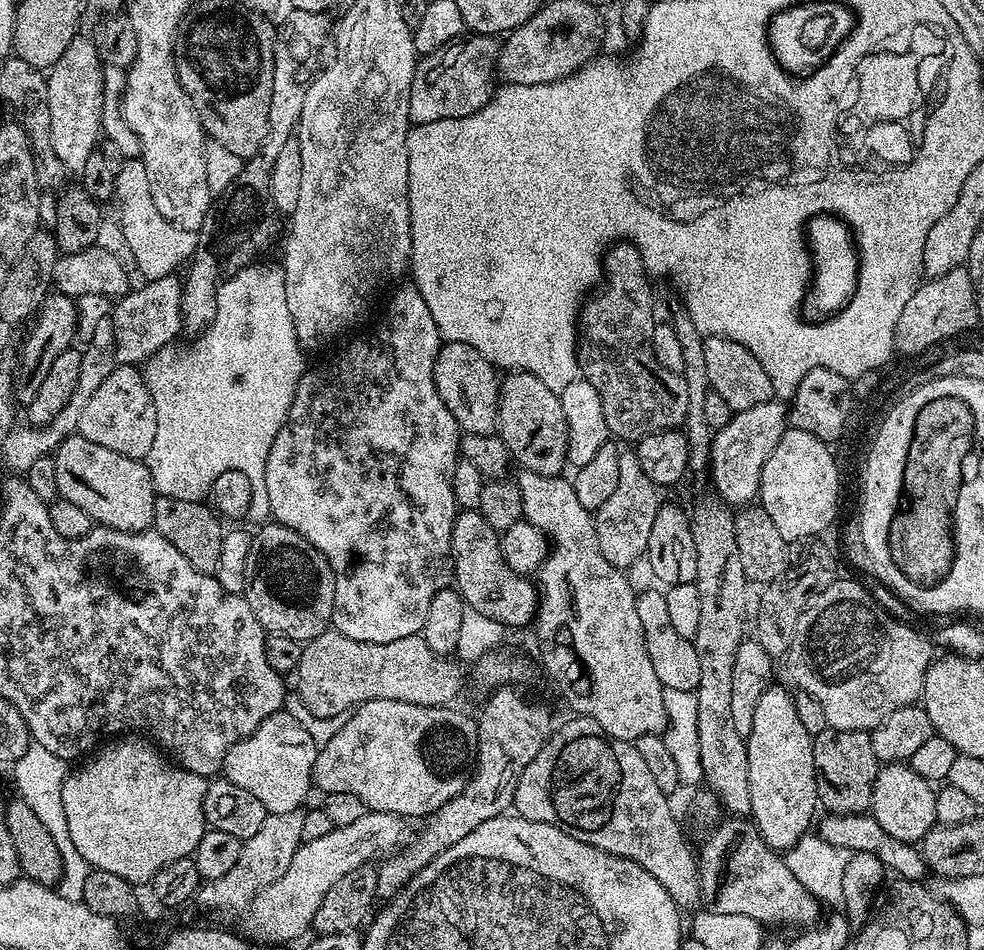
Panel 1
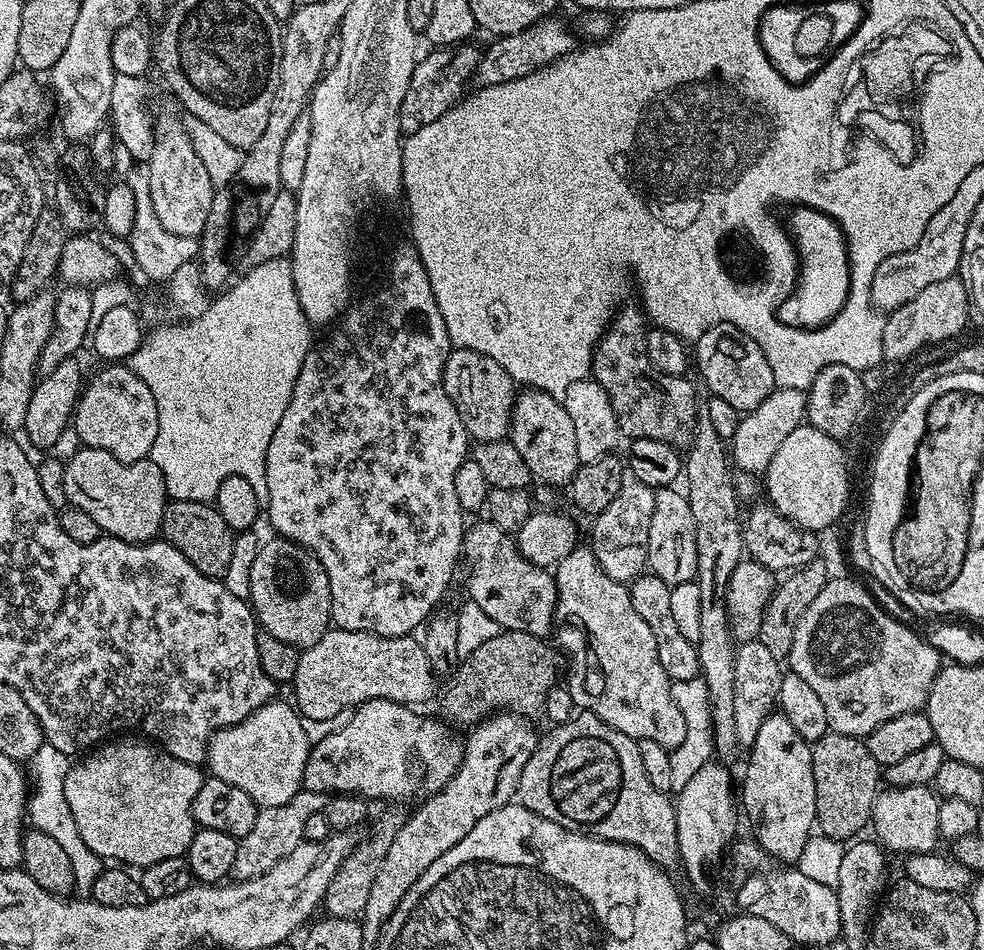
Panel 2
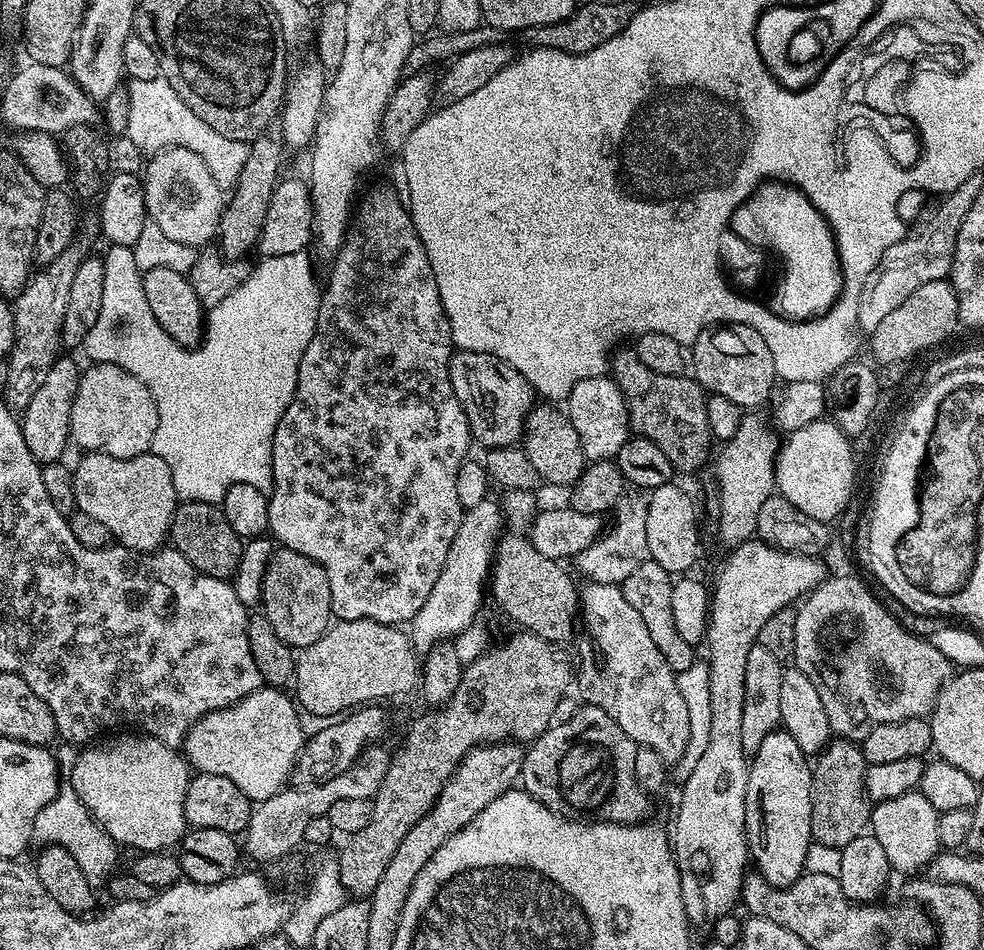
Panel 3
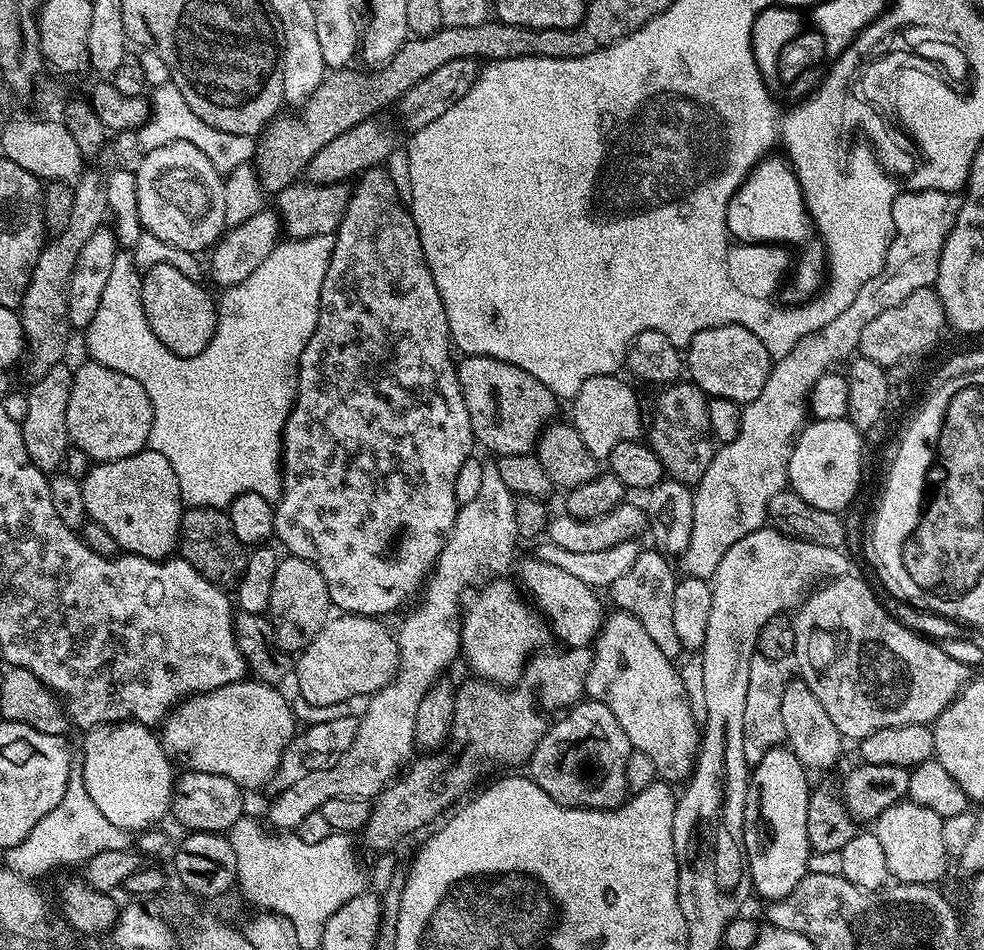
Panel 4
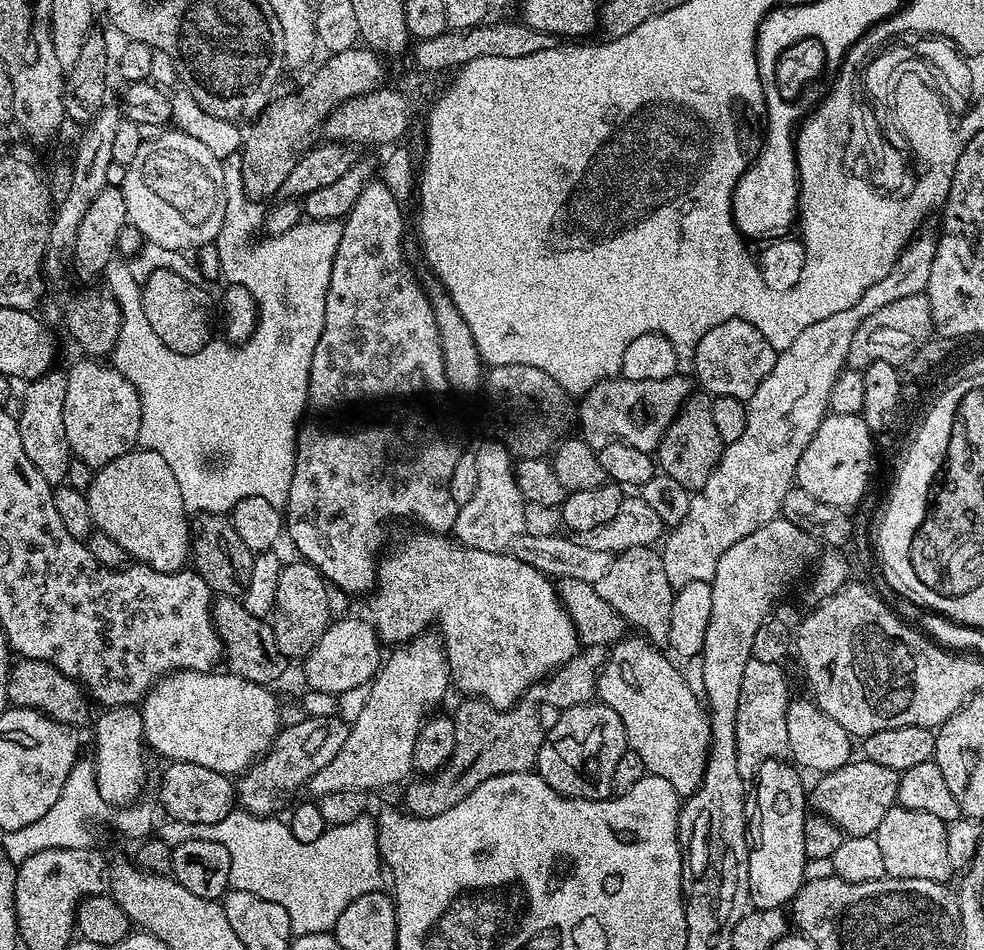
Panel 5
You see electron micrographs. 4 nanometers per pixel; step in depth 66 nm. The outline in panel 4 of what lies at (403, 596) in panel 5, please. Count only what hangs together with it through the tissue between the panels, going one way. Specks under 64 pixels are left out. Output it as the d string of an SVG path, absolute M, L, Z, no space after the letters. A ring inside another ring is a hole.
M489 579L487 583L488 585L485 586L484 589L481 590L480 593L477 594L476 597L472 600L472 605L467 605L466 611L463 613L462 616L462 623L460 626L460 651L462 653L462 660L465 660L466 663L469 664L470 667L473 668L475 675L479 677L481 680L491 680L493 684L499 684L501 686L511 686L516 683L517 680L520 679L520 676L524 672L525 666L528 664L528 661L532 659L533 656L537 655L545 647L544 644L547 640L550 640L550 629L541 613L537 611L535 607L527 599L526 601L520 597L520 592L518 589L515 588L514 585L511 584L508 580L492 580Z

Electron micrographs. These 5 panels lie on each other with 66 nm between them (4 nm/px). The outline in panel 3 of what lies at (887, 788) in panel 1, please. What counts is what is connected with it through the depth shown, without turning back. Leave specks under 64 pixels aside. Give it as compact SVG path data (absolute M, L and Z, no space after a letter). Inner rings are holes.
M917 790L901 794L898 798L881 800L873 807L872 819L870 821L870 835L878 838L878 843L882 846L882 851L886 853L886 858L890 862L893 873L912 872L908 874L920 874L928 867L928 863L942 851L940 839L938 838L938 822L940 813L926 802L926 798Z

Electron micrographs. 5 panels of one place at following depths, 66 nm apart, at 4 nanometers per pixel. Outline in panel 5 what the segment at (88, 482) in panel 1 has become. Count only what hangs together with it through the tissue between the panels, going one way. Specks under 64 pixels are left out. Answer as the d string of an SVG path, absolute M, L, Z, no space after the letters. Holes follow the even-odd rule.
M137 447L122 454L122 458L114 458L114 462L106 462L106 466L95 469L86 495L90 502L93 525L114 538L133 561L159 572L179 572L189 563L190 513L182 502L178 482L174 482L174 474L170 474L170 466L166 466L162 454L154 454L154 450L149 448Z

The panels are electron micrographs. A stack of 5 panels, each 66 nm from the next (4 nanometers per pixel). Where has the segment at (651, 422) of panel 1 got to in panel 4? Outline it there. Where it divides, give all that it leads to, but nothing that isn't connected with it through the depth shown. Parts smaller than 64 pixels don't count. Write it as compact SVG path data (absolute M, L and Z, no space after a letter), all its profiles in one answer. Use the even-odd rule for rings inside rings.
M673 382L657 392L660 393L652 408L652 425L646 428L647 443L652 445L654 454L662 458L662 466L671 479L695 486L700 483L706 470L710 470L710 462L718 447L710 430L710 398L691 382Z

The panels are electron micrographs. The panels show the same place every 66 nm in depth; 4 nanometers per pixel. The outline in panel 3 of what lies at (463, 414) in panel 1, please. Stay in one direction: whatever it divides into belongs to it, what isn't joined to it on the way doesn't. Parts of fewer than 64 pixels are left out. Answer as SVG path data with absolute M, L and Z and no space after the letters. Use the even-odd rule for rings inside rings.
M457 351L450 362L450 382L477 445L480 443L482 449L489 450L521 443L524 423L538 397L530 382L514 366L490 354Z

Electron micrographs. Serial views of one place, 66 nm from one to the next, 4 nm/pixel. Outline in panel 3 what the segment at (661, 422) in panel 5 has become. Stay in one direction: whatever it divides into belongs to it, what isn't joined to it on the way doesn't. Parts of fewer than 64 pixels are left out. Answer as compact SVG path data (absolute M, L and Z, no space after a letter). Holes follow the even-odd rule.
M611 375L582 378L582 382L578 382L574 390L570 390L566 401L566 415L574 430L578 430L578 442L582 442L585 461L613 459L628 441L628 407Z

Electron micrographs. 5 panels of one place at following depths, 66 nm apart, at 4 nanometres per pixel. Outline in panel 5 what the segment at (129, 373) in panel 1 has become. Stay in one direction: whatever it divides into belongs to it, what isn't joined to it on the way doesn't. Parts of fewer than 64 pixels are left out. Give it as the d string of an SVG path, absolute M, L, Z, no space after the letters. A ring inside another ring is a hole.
M81 359L73 368L67 369L66 442L75 459L95 470L137 447L142 426L142 402L138 390L134 390L130 381L116 368L97 359Z

